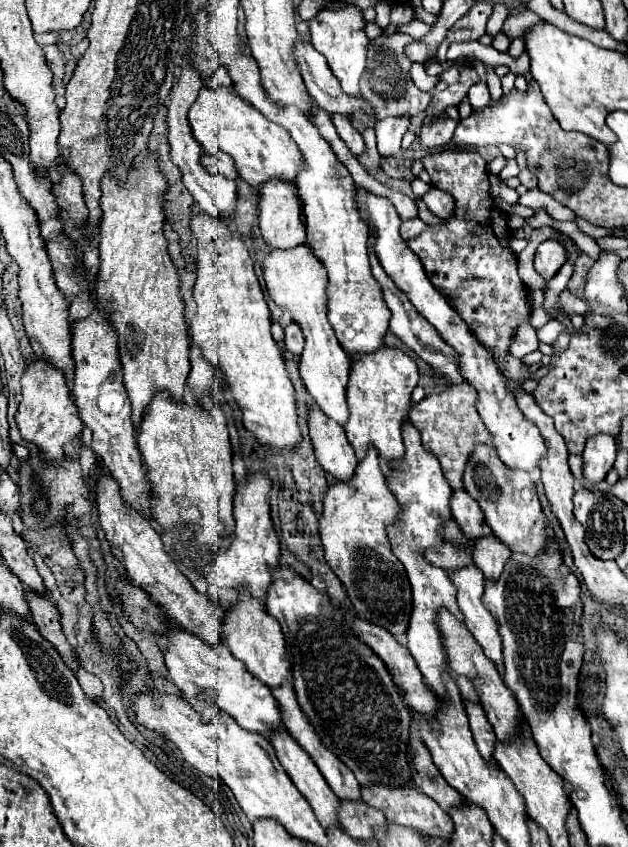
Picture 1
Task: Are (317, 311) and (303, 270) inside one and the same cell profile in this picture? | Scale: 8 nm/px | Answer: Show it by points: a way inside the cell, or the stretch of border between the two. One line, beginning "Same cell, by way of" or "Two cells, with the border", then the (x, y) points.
Same cell, by way of (319, 308)

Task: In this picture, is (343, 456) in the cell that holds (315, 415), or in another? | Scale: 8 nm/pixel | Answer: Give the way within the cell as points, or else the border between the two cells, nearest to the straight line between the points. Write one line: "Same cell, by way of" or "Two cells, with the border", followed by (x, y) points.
Same cell, by way of (331, 449)

